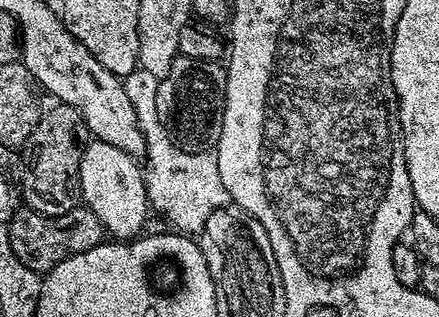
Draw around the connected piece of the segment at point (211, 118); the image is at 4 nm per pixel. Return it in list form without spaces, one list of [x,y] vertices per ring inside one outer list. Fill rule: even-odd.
[[[177,56],[170,71],[157,80],[154,107],[168,136],[185,153],[211,150],[220,139],[228,74],[219,60],[199,61],[193,57]]]

